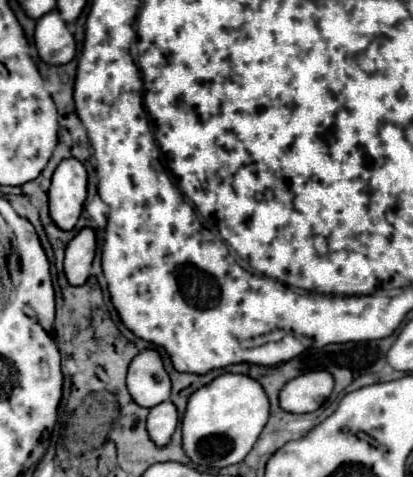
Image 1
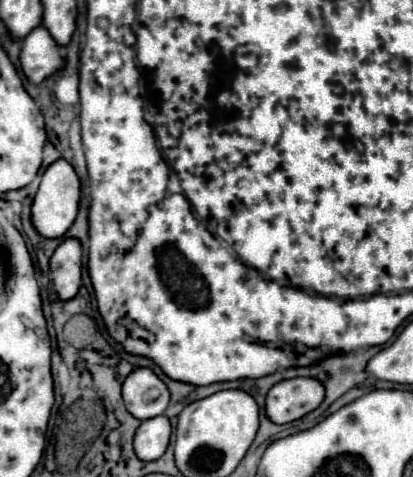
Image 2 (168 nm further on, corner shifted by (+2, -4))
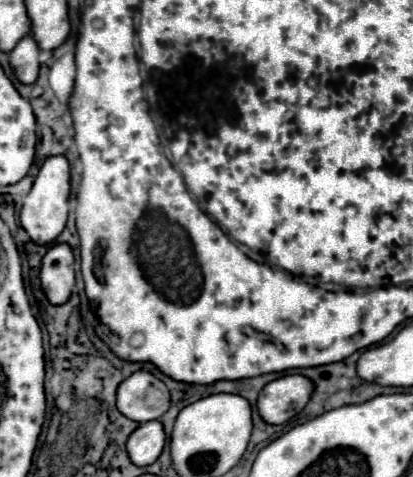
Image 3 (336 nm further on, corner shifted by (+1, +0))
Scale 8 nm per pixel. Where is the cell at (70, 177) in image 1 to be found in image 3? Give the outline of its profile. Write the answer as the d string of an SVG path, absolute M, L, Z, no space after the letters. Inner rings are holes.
M51 156L43 162L29 196L25 198L21 210L21 226L27 230L33 242L49 244L53 242L65 228L67 214L69 214L69 194L71 194L71 176L69 176L69 162L65 156Z

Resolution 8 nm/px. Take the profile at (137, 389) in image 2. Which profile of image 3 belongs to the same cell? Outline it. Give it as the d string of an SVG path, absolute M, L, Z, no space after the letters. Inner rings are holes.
M139 370L119 384L117 408L135 422L157 420L169 410L169 390L151 372Z

